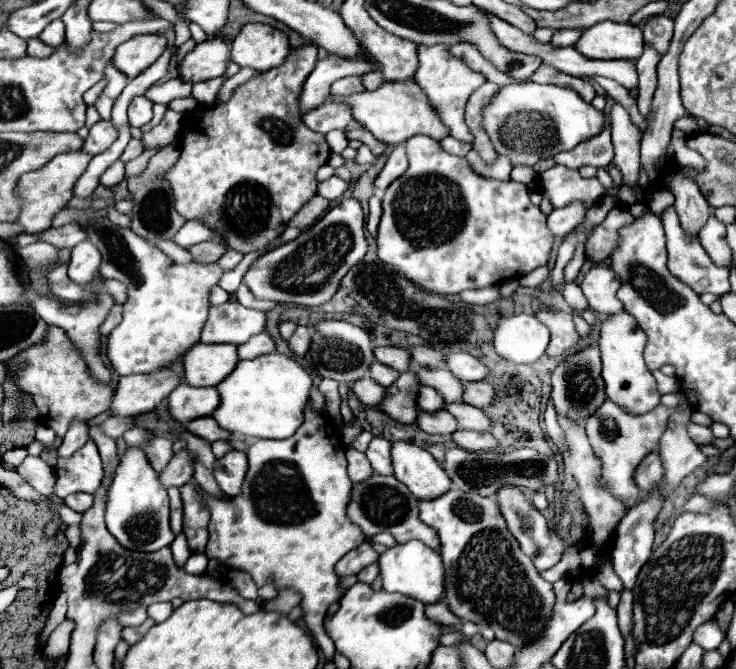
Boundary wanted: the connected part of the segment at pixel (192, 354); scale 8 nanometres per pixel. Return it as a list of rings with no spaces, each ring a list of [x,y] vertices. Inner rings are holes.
[[[196,343],[182,357],[184,381],[192,387],[216,387],[238,363],[236,345]]]

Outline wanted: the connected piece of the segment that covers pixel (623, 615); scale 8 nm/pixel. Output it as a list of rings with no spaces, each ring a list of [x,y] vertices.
[[[624,591],[618,605],[618,625],[622,637],[632,637],[632,593]]]

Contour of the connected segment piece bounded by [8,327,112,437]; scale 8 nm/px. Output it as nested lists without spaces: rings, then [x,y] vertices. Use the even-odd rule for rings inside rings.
[[[58,327],[48,329],[44,343],[28,347],[24,353],[8,361],[10,369],[16,369],[16,385],[30,393],[44,425],[52,427],[58,437],[64,437],[72,421],[88,421],[104,411],[108,411],[112,399],[112,387],[92,379],[86,359],[70,337]]]

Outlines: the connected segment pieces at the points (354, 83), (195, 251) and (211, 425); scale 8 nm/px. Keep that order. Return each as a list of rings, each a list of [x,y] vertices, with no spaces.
[[[342,77],[332,85],[332,95],[348,95],[354,91],[364,91],[362,77]]]
[[[206,241],[206,243],[198,243],[198,245],[188,247],[188,251],[190,251],[192,259],[198,263],[214,263],[226,253],[226,247],[220,243],[214,243],[214,241]]]
[[[198,417],[194,421],[188,421],[186,423],[186,431],[190,431],[192,435],[200,437],[200,439],[206,439],[210,443],[218,441],[218,439],[230,439],[230,433],[222,427],[218,427],[218,423],[212,419],[212,417]]]

